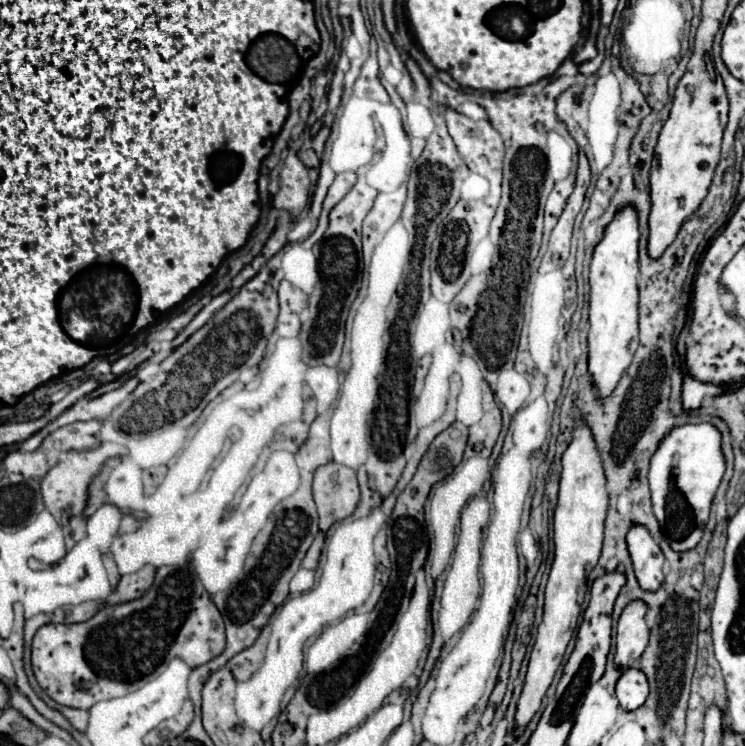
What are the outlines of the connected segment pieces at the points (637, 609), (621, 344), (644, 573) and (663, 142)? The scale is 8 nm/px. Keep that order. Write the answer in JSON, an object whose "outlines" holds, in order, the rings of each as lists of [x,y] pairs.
{"outlines":[[[[632,600],[620,620],[616,630],[616,664],[620,668],[632,666],[648,646],[650,628],[646,624],[648,604],[642,600]]],[[[622,206],[612,222],[604,228],[604,238],[594,248],[594,258],[590,264],[590,332],[588,332],[588,350],[590,362],[588,370],[594,378],[600,396],[608,396],[616,388],[620,376],[632,362],[632,356],[638,348],[638,210],[634,206]]],[[[632,524],[626,536],[626,544],[628,544],[628,552],[640,586],[644,590],[660,588],[664,580],[664,574],[662,574],[664,554],[660,546],[654,542],[654,538],[650,536],[648,528],[642,524]]],[[[692,56],[682,80],[676,86],[674,104],[670,118],[664,122],[658,146],[650,170],[650,198],[652,212],[648,218],[650,240],[648,254],[658,258],[676,238],[682,222],[692,216],[692,212],[704,200],[714,168],[720,160],[722,132],[728,122],[728,98],[720,78],[710,78],[706,62],[700,56]]]]}

